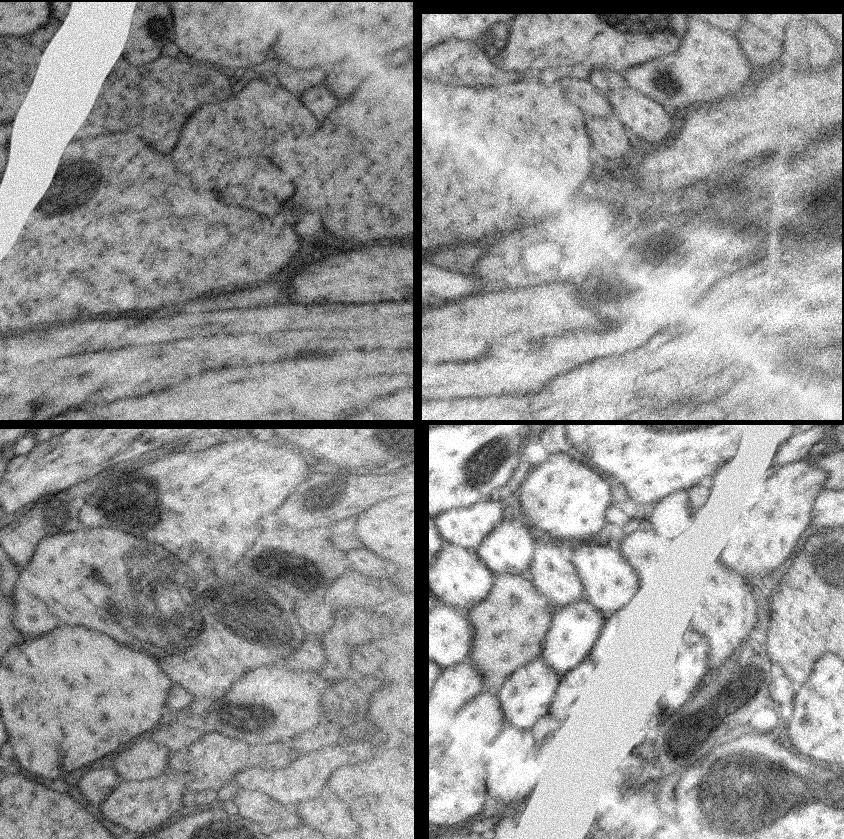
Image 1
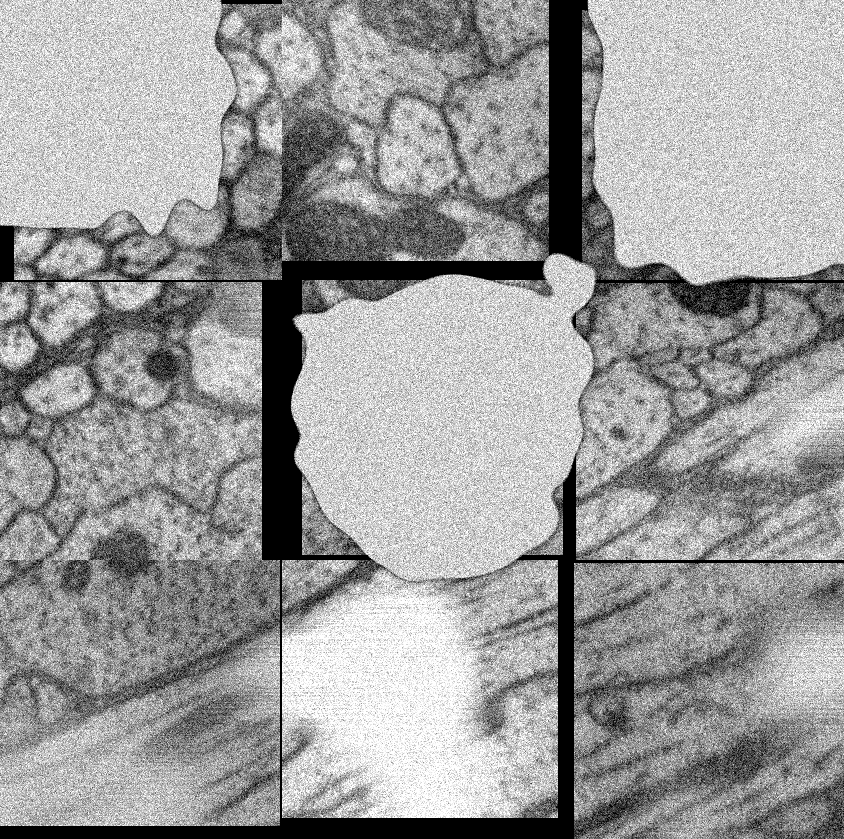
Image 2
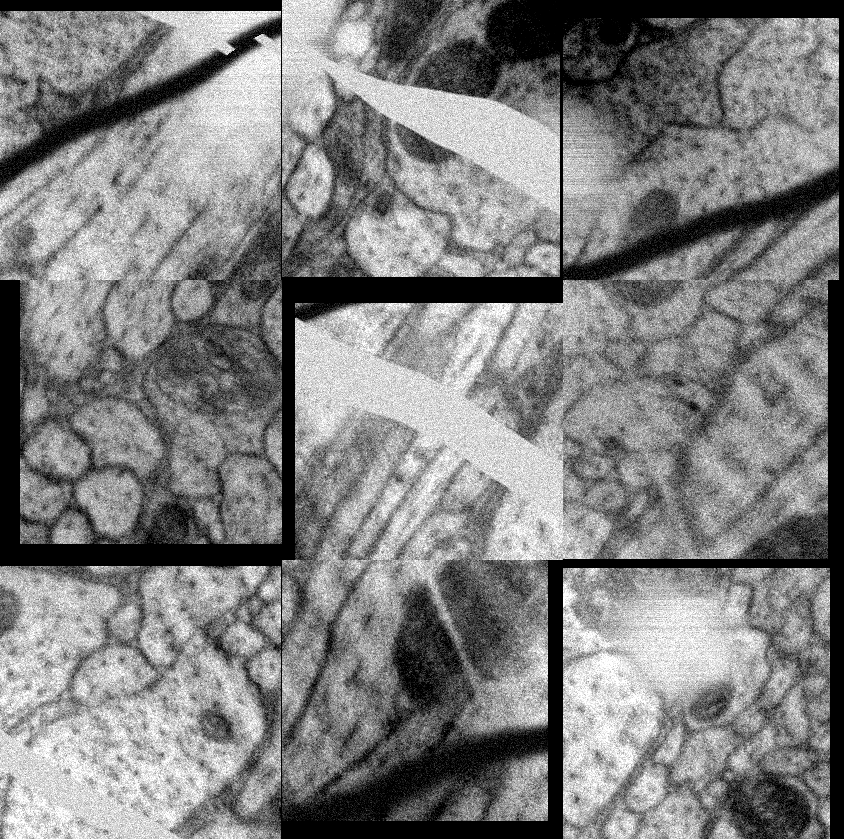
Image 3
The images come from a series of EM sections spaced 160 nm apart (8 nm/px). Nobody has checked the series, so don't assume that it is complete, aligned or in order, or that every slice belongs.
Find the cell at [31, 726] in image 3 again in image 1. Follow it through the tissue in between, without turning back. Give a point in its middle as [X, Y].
[344, 79]

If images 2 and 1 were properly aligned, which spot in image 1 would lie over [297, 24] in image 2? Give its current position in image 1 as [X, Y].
[745, 564]

